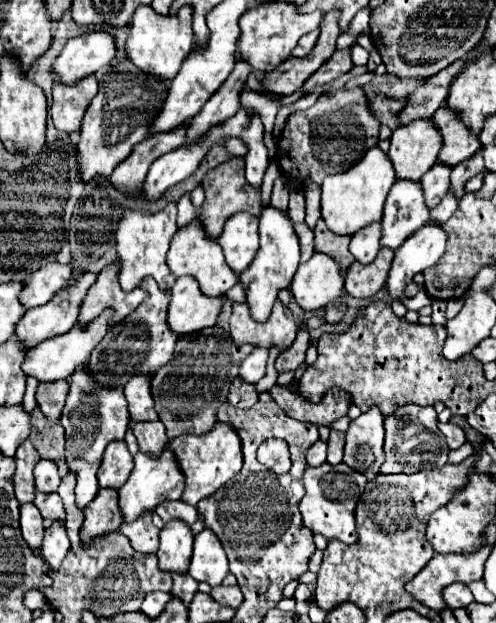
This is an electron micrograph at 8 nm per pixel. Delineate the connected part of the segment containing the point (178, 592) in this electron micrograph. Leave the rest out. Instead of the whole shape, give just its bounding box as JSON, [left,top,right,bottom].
[170,575,198,607]

